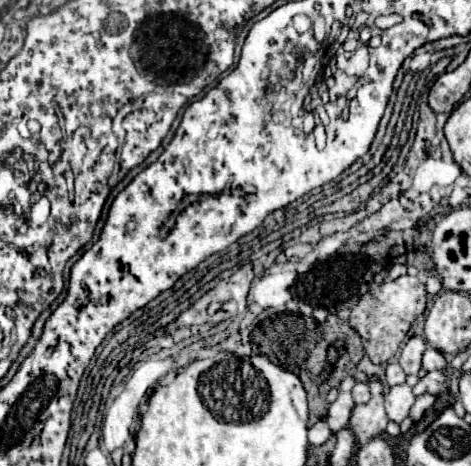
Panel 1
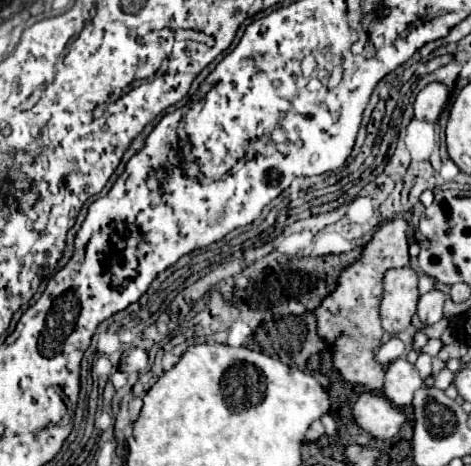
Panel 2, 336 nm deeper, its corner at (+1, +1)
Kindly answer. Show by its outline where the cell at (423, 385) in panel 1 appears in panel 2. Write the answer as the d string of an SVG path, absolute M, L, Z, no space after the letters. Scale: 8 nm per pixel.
M419 351L419 359L417 359L415 367L419 369L419 375L421 375L423 379L431 375L431 363L433 363L433 357L427 355L427 353L423 353L423 351Z

